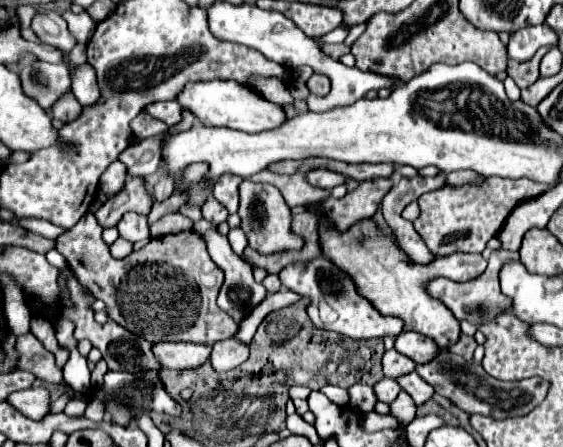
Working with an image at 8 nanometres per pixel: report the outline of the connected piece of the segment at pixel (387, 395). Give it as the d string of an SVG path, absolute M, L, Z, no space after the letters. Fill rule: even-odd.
M383 378L383 380L379 380L375 386L373 386L373 390L375 390L375 394L377 394L377 398L381 400L381 402L393 402L393 398L397 398L397 394L399 394L399 386L395 384L395 380L393 378Z

